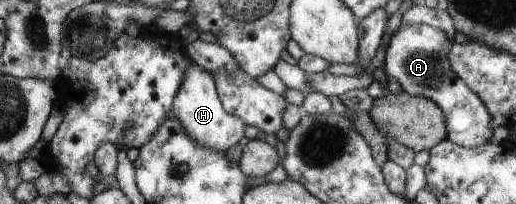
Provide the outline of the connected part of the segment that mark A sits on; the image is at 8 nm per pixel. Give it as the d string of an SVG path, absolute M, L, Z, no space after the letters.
M408 24L399 26L392 35L384 56L384 75L395 79L404 92L433 100L445 113L448 142L460 148L476 148L486 144L494 129L492 116L488 114L484 101L454 73L450 60L446 58L446 48L454 44L450 34L427 24Z

